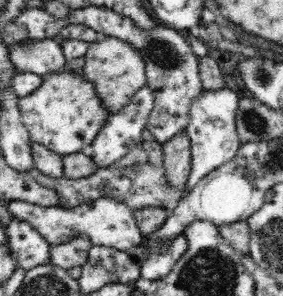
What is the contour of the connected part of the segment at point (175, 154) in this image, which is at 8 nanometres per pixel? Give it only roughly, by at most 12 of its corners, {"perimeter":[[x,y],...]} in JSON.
{"perimeter":[[182,131],[161,144],[167,181],[182,192],[191,169]]}

